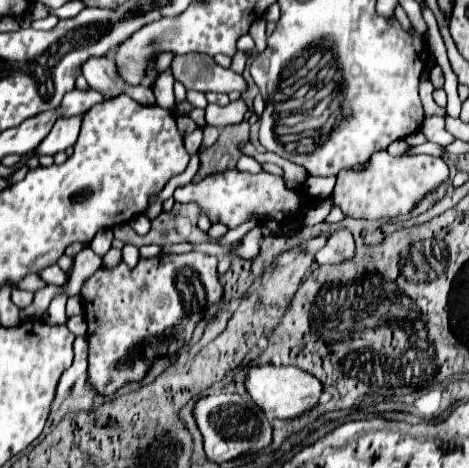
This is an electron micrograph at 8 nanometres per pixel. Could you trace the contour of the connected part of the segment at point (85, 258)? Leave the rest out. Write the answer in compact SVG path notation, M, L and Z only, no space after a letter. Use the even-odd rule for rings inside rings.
M85 247L85 249L81 249L81 251L75 255L73 273L71 273L71 279L69 279L67 287L65 287L65 291L69 293L69 297L73 297L73 295L77 295L77 293L81 291L83 281L85 281L89 275L93 275L93 271L101 267L101 263L103 263L101 257L99 257L91 247Z

